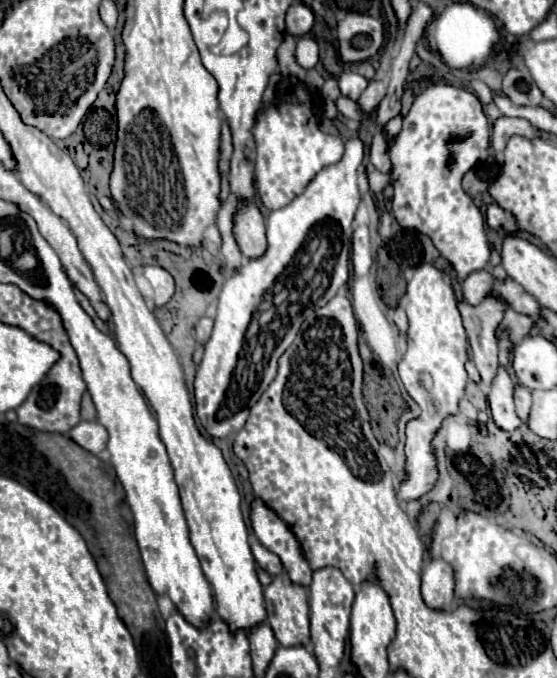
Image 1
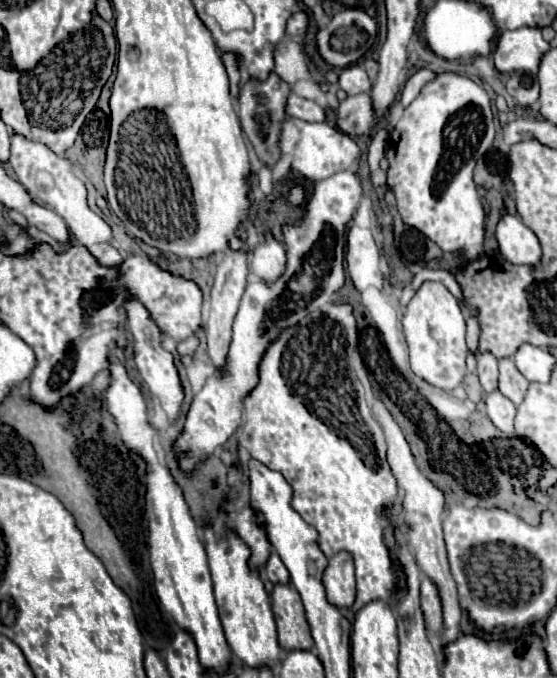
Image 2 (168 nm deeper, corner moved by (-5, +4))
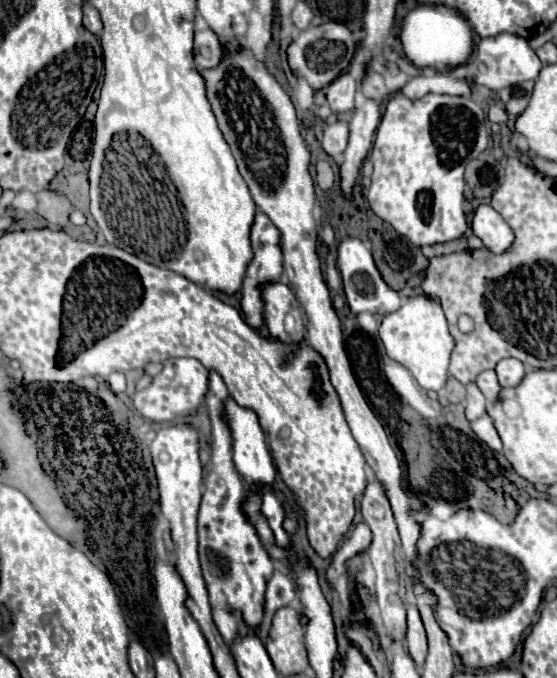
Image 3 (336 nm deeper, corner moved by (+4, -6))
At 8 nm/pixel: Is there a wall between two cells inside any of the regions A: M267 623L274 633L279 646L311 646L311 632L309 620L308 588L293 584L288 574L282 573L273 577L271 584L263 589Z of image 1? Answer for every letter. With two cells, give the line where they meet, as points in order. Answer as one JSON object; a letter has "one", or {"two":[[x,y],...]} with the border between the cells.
{"A":"one"}

